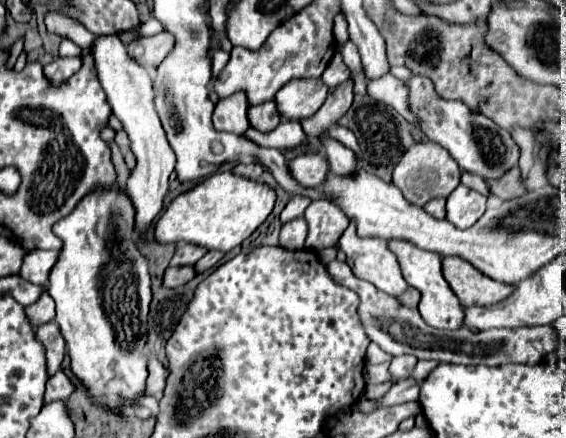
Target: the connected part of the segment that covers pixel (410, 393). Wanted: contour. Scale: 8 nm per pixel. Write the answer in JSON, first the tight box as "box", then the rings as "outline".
{"box":[377,379,419,407],"outline":[[[407,379],[397,381],[383,397],[377,399],[377,407],[393,407],[393,405],[417,401],[419,399],[417,393],[419,393],[419,385],[411,385],[411,381]]]}

